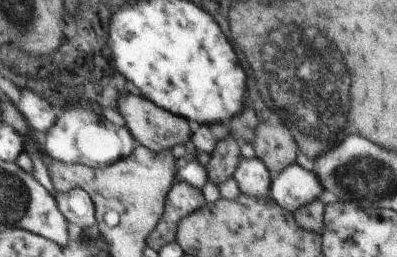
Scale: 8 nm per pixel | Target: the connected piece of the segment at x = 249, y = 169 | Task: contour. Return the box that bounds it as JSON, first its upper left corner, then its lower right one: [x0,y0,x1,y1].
[232,156,272,199]

